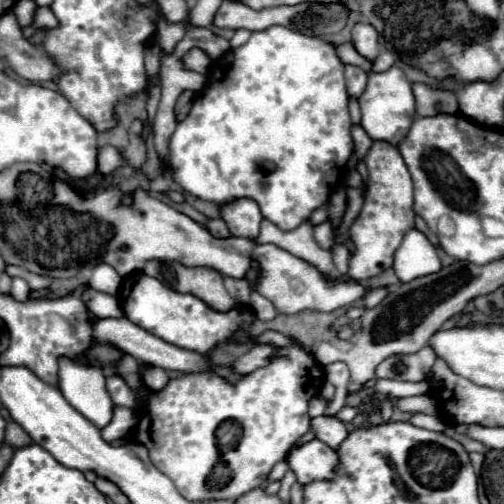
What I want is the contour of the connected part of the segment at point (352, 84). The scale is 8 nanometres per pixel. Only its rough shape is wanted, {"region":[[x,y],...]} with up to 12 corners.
{"region":[[345,65],[349,97],[359,97],[367,85],[367,73]]}

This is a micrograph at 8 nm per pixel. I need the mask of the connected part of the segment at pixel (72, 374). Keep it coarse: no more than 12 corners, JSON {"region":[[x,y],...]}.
{"region":[[59,357],[59,391],[97,429],[113,399],[99,365]]}

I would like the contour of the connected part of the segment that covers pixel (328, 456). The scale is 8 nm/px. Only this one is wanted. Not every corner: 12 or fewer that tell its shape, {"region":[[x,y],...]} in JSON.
{"region":[[319,439],[291,449],[287,463],[307,485],[331,479],[339,457]]}

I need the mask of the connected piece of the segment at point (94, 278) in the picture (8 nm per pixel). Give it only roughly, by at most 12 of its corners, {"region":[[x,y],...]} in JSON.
{"region":[[111,265],[93,267],[91,289],[116,296],[121,277]]}

